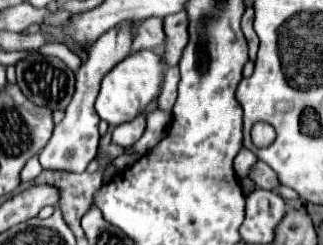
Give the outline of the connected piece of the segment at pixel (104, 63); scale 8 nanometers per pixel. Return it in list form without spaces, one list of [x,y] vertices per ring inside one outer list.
[[[131,20],[119,22],[115,28],[107,30],[91,46],[87,62],[81,64],[81,68],[77,70],[75,94],[73,94],[73,100],[71,100],[69,108],[65,110],[65,118],[61,120],[61,124],[55,126],[53,136],[49,138],[49,142],[45,144],[45,148],[39,154],[39,160],[41,160],[43,168],[83,172],[87,168],[87,164],[97,156],[97,146],[99,146],[97,124],[99,124],[99,116],[97,116],[97,112],[93,108],[95,98],[97,98],[97,88],[99,88],[105,72],[109,72],[109,68],[113,68],[125,56],[131,54],[131,44],[133,44],[133,38],[135,38],[135,26],[137,26],[137,22],[131,22]]]

